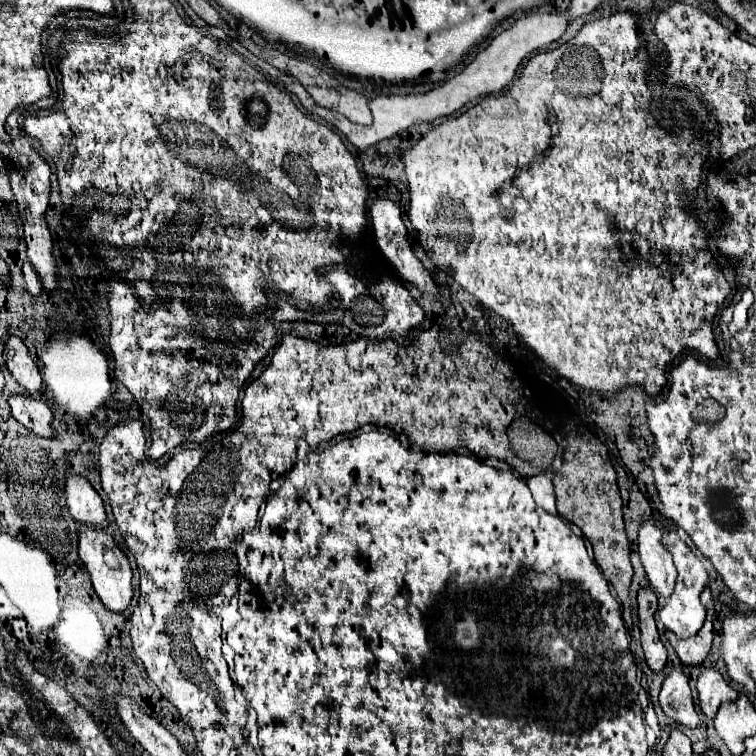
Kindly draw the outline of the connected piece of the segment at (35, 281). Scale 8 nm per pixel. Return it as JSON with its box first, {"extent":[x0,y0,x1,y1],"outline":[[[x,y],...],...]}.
{"extent":[22,262,42,296],"outline":[[[30,262],[24,264],[22,276],[24,276],[24,282],[26,282],[28,294],[32,294],[32,296],[42,294],[42,282],[40,282],[40,278],[38,278],[38,274],[36,274],[36,270],[34,270],[34,266]]]}

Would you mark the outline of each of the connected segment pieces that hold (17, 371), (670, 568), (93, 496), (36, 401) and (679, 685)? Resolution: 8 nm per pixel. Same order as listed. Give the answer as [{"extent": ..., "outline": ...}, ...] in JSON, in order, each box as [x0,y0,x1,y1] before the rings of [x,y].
[{"extent":[4,336,42,394],"outline":[[[10,336],[8,342],[4,344],[4,360],[10,374],[22,388],[26,388],[30,394],[40,392],[42,382],[38,366],[32,362],[26,344],[18,336]]]},{"extent":[638,522,676,596],"outline":[[[642,522],[638,532],[638,552],[646,570],[650,586],[662,594],[670,596],[676,582],[676,568],[670,552],[662,544],[662,530],[652,522]]]},{"extent":[66,474,106,528],"outline":[[[70,474],[66,478],[66,506],[74,520],[92,524],[94,528],[106,528],[106,512],[100,494],[90,486],[84,476]]]},{"extent":[8,394,52,436],"outline":[[[12,394],[8,396],[8,406],[12,410],[12,416],[28,430],[38,436],[52,436],[52,412],[42,398],[34,398],[28,394]]]},{"extent":[660,668,698,728],"outline":[[[672,668],[660,690],[660,706],[670,720],[694,728],[698,724],[698,714],[688,682],[688,676],[680,668]]]}]

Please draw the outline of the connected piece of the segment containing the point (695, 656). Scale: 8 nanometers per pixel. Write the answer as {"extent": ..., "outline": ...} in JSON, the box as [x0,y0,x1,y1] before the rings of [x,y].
{"extent":[666,586,714,664],"outline":[[[710,586],[704,588],[704,592],[700,594],[700,600],[702,604],[706,606],[706,622],[704,626],[696,632],[696,636],[692,638],[686,638],[686,640],[680,640],[676,638],[672,632],[666,632],[666,638],[668,642],[674,646],[674,650],[678,652],[680,660],[684,664],[700,664],[710,646],[712,646],[712,618],[714,618],[714,604],[712,604],[712,594],[710,594]]]}

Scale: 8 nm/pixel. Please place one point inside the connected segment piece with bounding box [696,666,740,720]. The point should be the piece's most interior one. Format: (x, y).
(713, 689)

